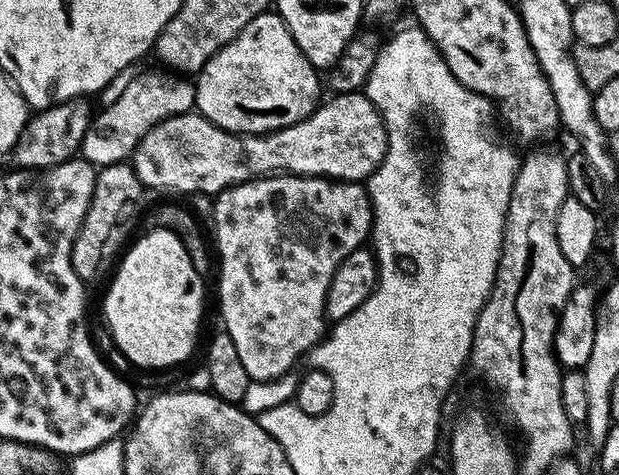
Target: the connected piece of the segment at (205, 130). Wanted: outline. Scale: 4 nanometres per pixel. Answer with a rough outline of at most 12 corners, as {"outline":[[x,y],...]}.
{"outline":[[364,92],[228,133],[196,111],[143,135],[142,186],[216,195],[282,173],[364,182],[385,157]]}

